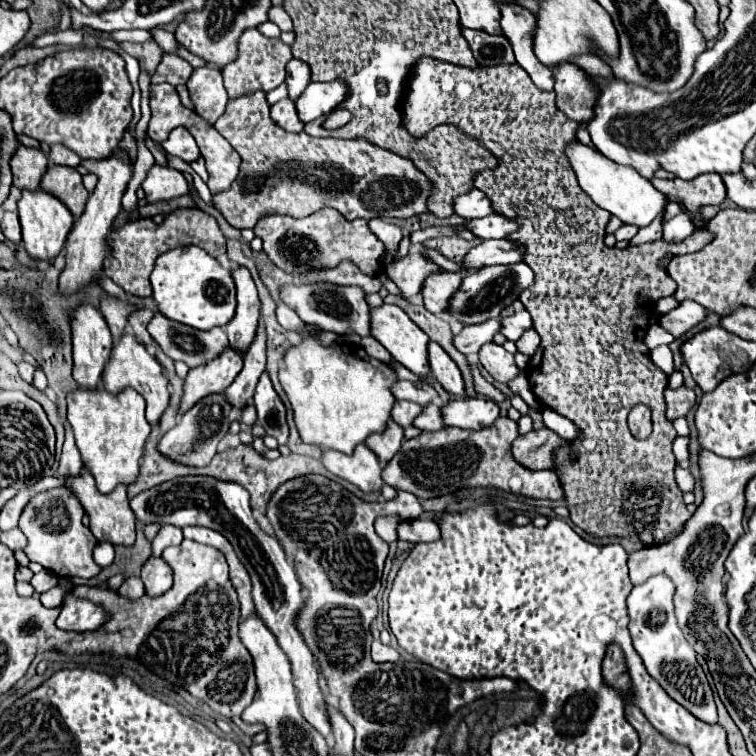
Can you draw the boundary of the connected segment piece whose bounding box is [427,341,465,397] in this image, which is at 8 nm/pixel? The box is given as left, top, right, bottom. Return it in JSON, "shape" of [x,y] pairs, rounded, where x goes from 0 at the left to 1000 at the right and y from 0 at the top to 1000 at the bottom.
{"shape":[[[567,454],[565,462],[565,475],[567,475],[567,488],[570,496],[583,507],[583,512],[591,520],[599,520],[602,525],[610,525],[612,517],[612,501],[610,501],[610,491],[604,488],[604,483],[594,475],[594,470],[589,470],[589,464],[583,462],[583,456],[578,454]]]}

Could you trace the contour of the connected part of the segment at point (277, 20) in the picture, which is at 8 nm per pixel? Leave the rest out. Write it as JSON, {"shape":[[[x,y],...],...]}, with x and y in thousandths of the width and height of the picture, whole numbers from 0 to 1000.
{"shape":[[[361,9],[361,12],[356,15],[356,28],[361,28],[372,41],[388,41],[385,22],[377,17],[374,9]]]}

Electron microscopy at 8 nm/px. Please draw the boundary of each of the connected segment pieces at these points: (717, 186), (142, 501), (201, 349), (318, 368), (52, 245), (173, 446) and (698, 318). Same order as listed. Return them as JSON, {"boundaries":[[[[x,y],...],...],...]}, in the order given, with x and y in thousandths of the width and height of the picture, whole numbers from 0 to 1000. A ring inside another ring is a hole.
{"boundaries":[[[[943,229],[943,231],[927,231],[917,239],[903,239],[903,237],[861,237],[864,247],[869,253],[874,253],[877,258],[893,258],[898,261],[909,279],[914,282],[914,290],[919,295],[919,300],[933,300],[935,290],[927,282],[927,274],[933,271],[954,271],[959,263],[959,245],[954,231]]],[[[237,631],[184,652],[181,657],[173,660],[173,673],[179,684],[189,692],[213,692],[213,694],[224,692],[234,697],[266,694],[290,702],[295,710],[300,710],[300,716],[308,721],[316,742],[321,745],[321,750],[332,763],[340,813],[345,813],[351,827],[361,835],[372,858],[380,864],[388,880],[388,898],[390,898],[390,911],[396,914],[396,935],[401,948],[427,975],[435,975],[438,962],[435,962],[435,951],[430,951],[430,940],[425,940],[427,919],[419,909],[419,885],[414,882],[411,861],[403,853],[401,840],[390,824],[401,803],[398,776],[388,753],[377,742],[377,731],[372,721],[361,710],[351,708],[348,700],[340,694],[329,671],[329,652],[313,639],[292,639],[282,631]]],[[[205,414],[194,435],[221,472],[229,478],[242,478],[250,485],[274,483],[303,459],[295,433],[284,433],[282,438],[271,440],[255,438],[255,433],[229,427],[226,422]]],[[[401,446],[398,454],[385,456],[369,485],[369,504],[388,538],[388,557],[398,583],[451,599],[464,599],[485,575],[509,567],[522,533],[515,517],[520,501],[525,501],[522,491],[488,472],[478,456],[427,456],[417,446]]],[[[49,250],[49,253],[28,253],[28,263],[22,266],[22,279],[25,279],[25,292],[28,292],[28,311],[30,311],[30,327],[33,332],[49,343],[49,345],[65,345],[73,343],[83,324],[86,316],[97,300],[97,284],[94,279],[65,253]]],[[[276,522],[266,528],[255,541],[250,541],[229,567],[218,573],[218,581],[208,586],[208,597],[216,604],[229,607],[237,615],[250,618],[271,618],[279,612],[282,602],[287,599],[287,586],[298,578],[306,560],[306,538],[295,522]]],[[[903,398],[896,409],[885,411],[872,422],[872,430],[882,430],[882,435],[893,446],[903,446],[909,438],[914,438],[919,430],[925,430],[935,419],[935,411],[917,398]]]]}

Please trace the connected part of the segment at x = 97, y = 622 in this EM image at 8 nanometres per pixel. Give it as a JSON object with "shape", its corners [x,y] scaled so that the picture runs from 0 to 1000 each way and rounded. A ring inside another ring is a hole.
{"shape":[[[89,779],[83,787],[83,803],[73,821],[73,827],[83,835],[126,835],[136,829],[147,813],[118,792],[107,792],[97,787],[97,779]]]}

